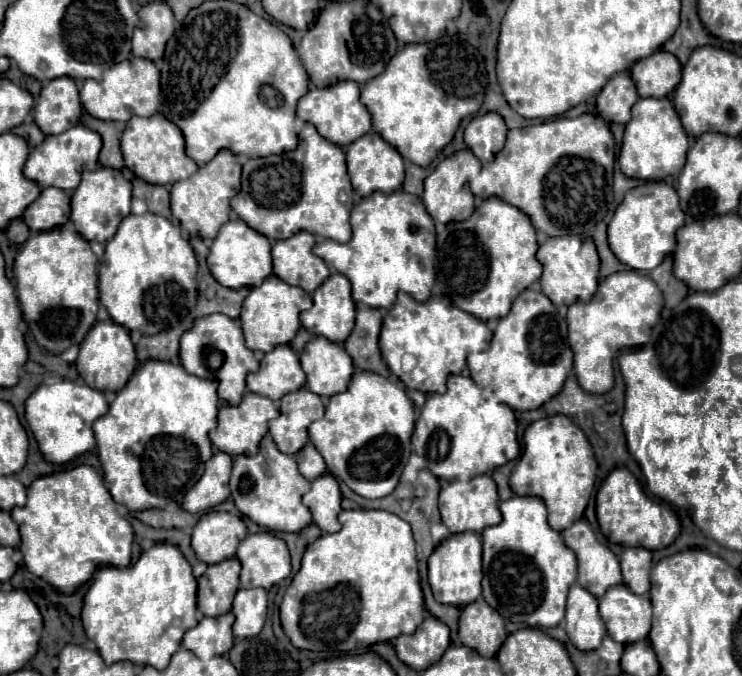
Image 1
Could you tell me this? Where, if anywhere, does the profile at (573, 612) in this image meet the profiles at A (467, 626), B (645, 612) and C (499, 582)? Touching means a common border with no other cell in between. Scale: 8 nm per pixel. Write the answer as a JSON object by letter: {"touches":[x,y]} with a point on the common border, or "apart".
{"A":"apart","B":{"touches":[601,617]},"C":{"touches":[566,601]}}

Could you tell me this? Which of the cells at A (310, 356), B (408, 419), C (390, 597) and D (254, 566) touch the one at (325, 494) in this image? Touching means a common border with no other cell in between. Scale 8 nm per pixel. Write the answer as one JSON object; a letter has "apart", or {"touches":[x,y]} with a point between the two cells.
{"A":"apart","B":{"touches":[332,475]},"C":{"touches":[331,532]},"D":"apart"}

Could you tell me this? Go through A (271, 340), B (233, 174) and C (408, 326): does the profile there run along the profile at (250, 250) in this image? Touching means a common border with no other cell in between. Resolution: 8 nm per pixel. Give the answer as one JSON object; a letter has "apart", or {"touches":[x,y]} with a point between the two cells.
{"A":{"touches":[261,283]},"B":{"touches":[221,226]},"C":"apart"}

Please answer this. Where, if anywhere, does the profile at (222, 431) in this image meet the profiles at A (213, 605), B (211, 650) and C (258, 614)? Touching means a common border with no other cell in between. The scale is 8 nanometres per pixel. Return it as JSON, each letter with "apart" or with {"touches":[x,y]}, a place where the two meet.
{"A":"apart","B":"apart","C":"apart"}

